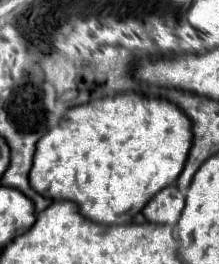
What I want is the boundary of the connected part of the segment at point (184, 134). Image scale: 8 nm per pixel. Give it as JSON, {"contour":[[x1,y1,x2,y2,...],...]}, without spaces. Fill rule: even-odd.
{"contour":[[118,93,70,107,62,121,52,127,38,143,30,171,32,187,50,199,68,199,78,203,80,213,90,221,104,225,128,223,142,207,164,187,176,183,184,169,192,145,192,121,174,103,146,97,140,93]]}

